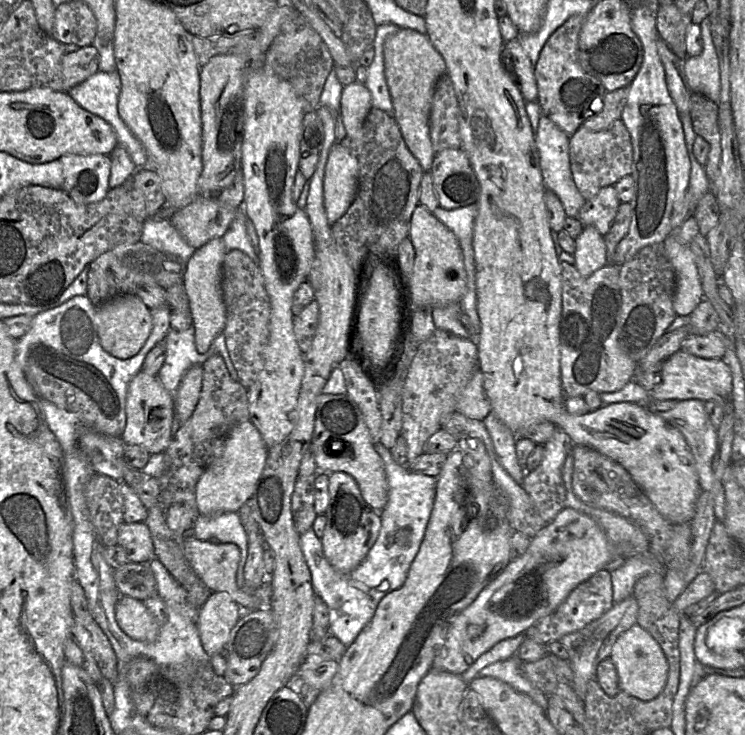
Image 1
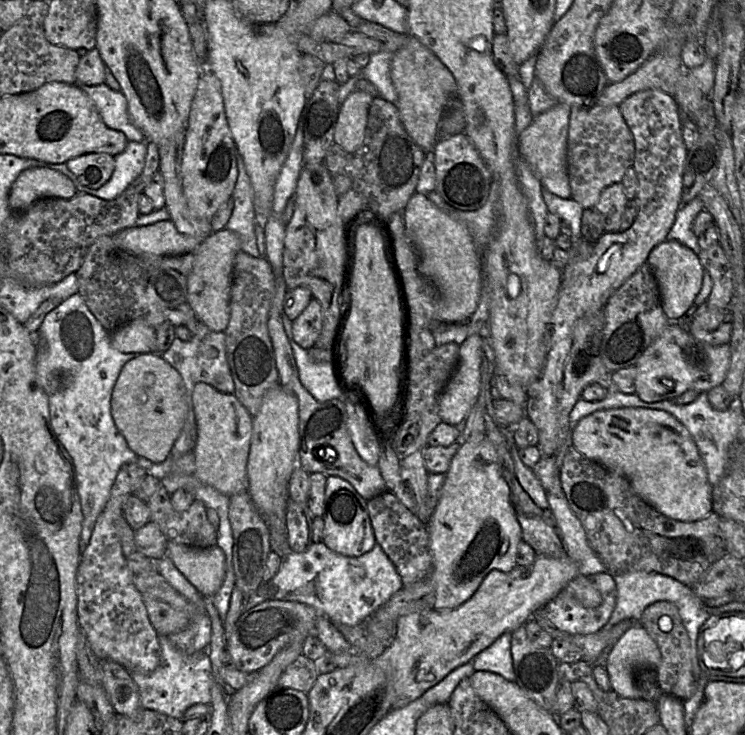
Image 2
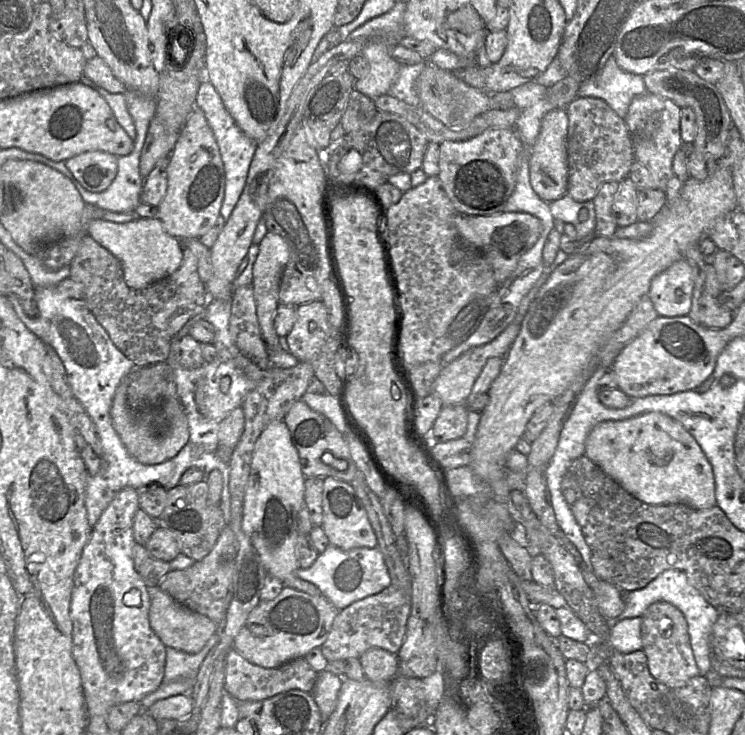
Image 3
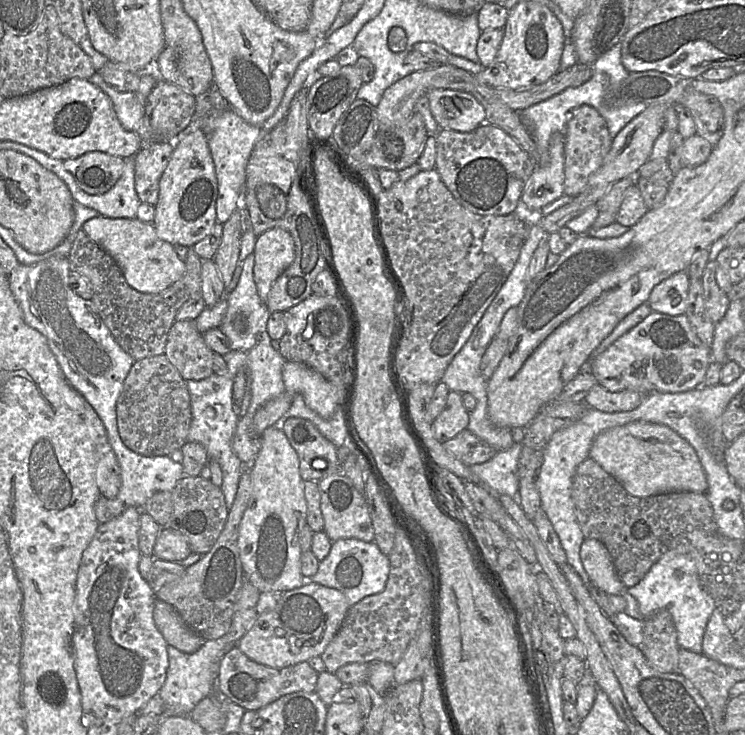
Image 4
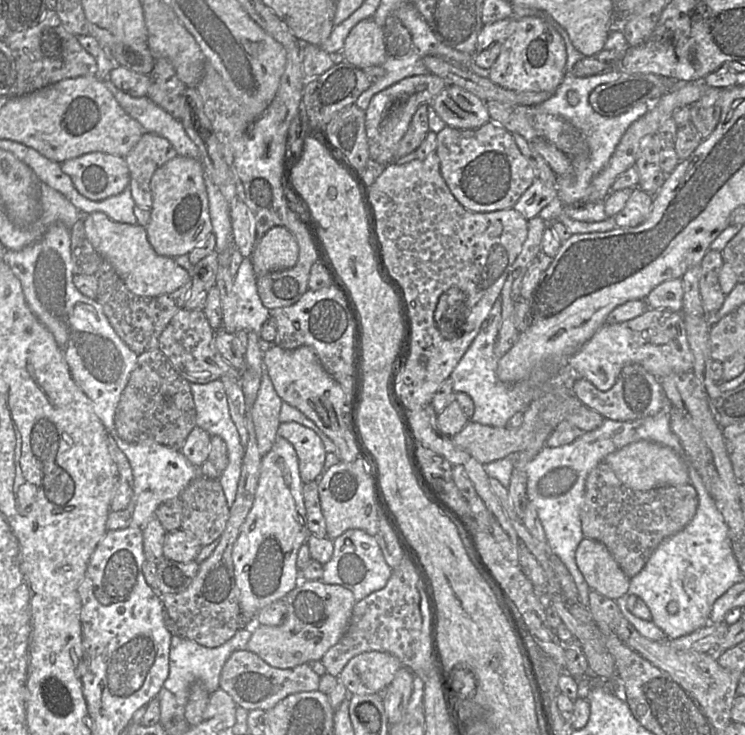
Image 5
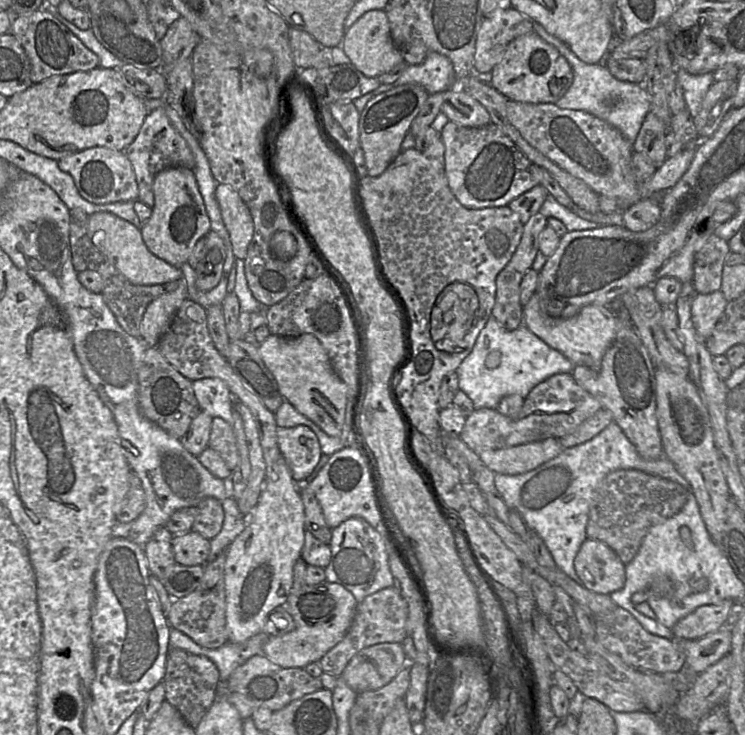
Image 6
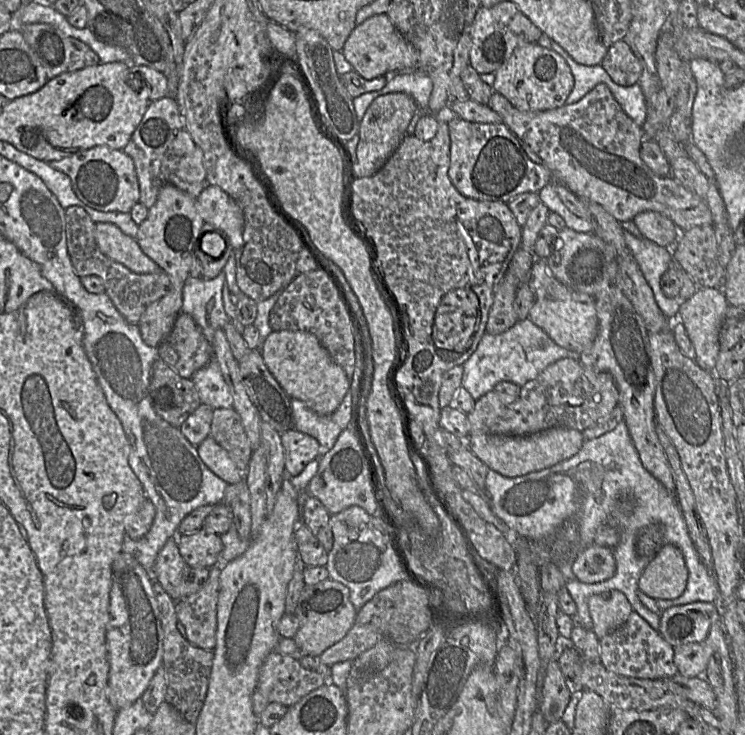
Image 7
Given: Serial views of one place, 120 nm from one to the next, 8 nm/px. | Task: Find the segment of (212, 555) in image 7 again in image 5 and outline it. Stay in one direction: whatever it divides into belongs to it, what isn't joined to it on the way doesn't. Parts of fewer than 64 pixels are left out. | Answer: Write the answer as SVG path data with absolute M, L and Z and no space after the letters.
M182 529L166 532L163 543L165 559L188 563L195 561L203 546L190 532Z

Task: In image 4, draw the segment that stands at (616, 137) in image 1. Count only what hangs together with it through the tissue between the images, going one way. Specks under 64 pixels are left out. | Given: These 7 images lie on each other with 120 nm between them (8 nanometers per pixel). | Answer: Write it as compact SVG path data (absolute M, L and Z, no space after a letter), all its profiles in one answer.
M581 105L572 111L565 134L564 195L576 197L583 191L590 176L602 165L612 141L604 118L595 108Z

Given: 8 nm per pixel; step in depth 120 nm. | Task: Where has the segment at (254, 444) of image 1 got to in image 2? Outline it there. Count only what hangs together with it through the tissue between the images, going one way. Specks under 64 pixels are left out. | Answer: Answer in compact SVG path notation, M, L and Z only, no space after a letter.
M197 383L192 392L197 425L194 446L194 476L203 484L232 496L247 491L247 461L252 438L252 416L233 394L215 390L206 383Z

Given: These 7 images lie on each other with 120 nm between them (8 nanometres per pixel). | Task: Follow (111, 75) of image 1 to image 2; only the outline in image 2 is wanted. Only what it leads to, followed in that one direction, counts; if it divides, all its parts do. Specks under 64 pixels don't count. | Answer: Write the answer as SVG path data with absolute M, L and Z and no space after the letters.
M106 83L79 86L91 98L103 122L109 128L121 131L131 142L146 139L143 132L132 122L122 91L111 89Z

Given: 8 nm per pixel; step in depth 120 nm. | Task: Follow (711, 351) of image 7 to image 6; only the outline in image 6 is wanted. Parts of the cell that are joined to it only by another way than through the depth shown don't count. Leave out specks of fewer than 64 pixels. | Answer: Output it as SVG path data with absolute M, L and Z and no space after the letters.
M722 292L696 294L691 304L691 316L698 335L706 341L721 317L728 301Z

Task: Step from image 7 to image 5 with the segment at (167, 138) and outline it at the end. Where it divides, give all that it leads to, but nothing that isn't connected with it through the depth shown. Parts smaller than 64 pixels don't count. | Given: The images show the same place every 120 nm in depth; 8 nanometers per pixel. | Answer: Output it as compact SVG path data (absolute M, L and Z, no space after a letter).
M144 132L139 142L125 156L130 174L129 188L136 205L151 209L151 178L158 168L177 155L167 139Z

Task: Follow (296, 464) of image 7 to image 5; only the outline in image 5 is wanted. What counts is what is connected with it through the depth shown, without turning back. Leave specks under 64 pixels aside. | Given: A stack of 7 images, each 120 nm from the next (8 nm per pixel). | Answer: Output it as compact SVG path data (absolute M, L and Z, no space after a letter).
M293 421L280 423L277 436L285 438L293 446L301 481L315 480L323 470L327 454L320 437L313 430Z

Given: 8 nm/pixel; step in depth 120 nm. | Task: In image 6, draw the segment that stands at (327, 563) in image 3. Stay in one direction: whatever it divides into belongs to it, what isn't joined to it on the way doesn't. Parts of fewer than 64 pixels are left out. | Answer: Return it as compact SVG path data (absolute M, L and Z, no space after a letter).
M351 517L333 528L329 546L331 559L325 568L326 581L342 585L352 593L358 603L367 596L393 586L387 540L364 519Z

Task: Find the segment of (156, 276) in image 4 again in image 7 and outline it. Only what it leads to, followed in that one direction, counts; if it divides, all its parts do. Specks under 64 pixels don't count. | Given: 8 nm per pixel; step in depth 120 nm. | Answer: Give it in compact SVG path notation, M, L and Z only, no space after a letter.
M96 223L95 240L104 255L124 265L134 273L153 274L163 271L143 253L136 239L123 233L114 224Z

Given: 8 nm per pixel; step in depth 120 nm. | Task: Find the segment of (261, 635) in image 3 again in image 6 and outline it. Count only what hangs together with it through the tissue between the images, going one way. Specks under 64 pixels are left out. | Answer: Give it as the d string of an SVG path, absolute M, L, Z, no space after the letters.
M327 581L305 584L298 591L291 592L286 601L286 609L295 622L294 630L281 636L269 636L262 647L262 654L283 668L304 668L312 662L319 662L347 634L357 604L352 593L340 584Z

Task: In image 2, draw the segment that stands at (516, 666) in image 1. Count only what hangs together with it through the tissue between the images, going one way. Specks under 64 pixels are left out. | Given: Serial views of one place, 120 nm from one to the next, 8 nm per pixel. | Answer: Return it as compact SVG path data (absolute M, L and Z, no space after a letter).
M511 633L499 636L472 660L475 671L489 671L509 681L515 681L511 654Z

